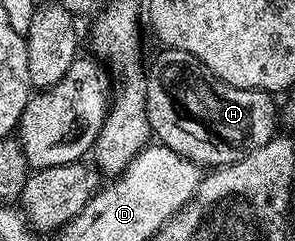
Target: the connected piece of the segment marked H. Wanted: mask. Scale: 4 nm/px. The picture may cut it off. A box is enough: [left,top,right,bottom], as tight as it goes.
[146,51,278,169]

